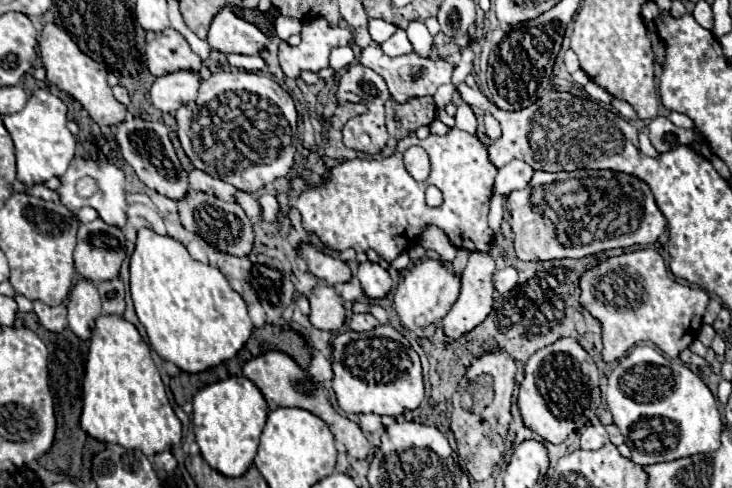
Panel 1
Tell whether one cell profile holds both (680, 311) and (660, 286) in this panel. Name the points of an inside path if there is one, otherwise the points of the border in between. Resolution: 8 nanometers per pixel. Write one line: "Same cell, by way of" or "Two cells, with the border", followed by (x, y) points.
Same cell, by way of (671, 308)

